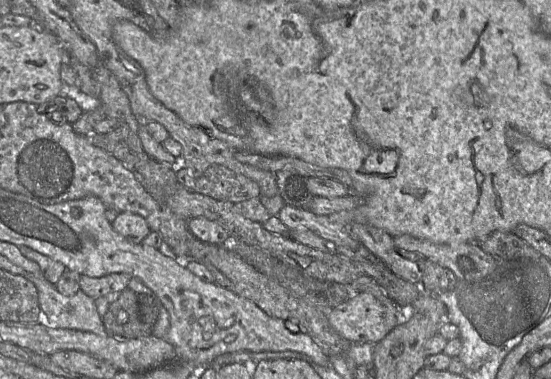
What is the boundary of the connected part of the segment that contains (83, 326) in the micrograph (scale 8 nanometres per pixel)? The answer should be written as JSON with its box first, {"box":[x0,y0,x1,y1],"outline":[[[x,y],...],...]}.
{"box":[25,273,108,336],"outline":[[[32,273],[25,277],[38,291],[41,324],[52,329],[73,329],[108,336],[97,312],[94,299],[79,290],[73,296],[64,296],[55,285]]]}

